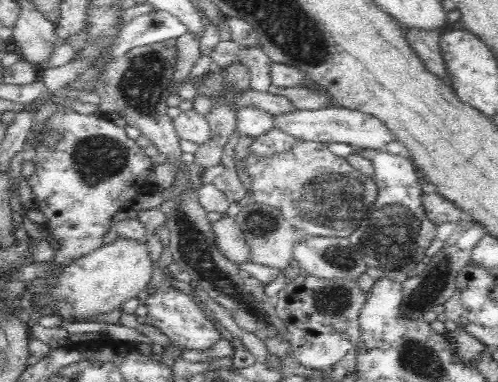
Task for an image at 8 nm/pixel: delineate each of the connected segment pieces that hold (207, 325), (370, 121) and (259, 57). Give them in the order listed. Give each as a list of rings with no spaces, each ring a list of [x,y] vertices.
[[[171,285],[160,287],[147,298],[144,304],[148,308],[146,322],[159,328],[162,334],[170,338],[172,344],[188,350],[206,350],[222,339],[222,334],[218,332],[216,324],[208,318],[202,303],[198,303],[198,300],[192,299],[192,296],[182,293]]]
[[[326,106],[317,109],[290,109],[285,113],[271,115],[273,128],[288,134],[296,141],[326,143],[343,143],[358,149],[374,148],[384,149],[385,146],[394,142],[390,130],[373,116],[362,114],[356,110],[340,106]]]
[[[240,47],[238,61],[242,61],[250,69],[250,87],[252,89],[266,93],[271,85],[271,60],[262,48]]]

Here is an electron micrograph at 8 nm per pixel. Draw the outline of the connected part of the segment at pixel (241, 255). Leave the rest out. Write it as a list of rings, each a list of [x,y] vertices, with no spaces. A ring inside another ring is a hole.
[[[224,216],[211,224],[215,246],[220,254],[223,254],[234,264],[250,261],[250,249],[246,244],[244,233],[235,222],[235,218]]]

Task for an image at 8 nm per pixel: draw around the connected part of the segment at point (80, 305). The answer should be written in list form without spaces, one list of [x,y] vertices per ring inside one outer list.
[[[118,237],[114,242],[73,260],[59,274],[58,284],[52,293],[53,301],[47,308],[60,318],[60,322],[92,322],[96,316],[110,314],[126,300],[137,297],[147,287],[153,271],[146,242],[138,244]]]

